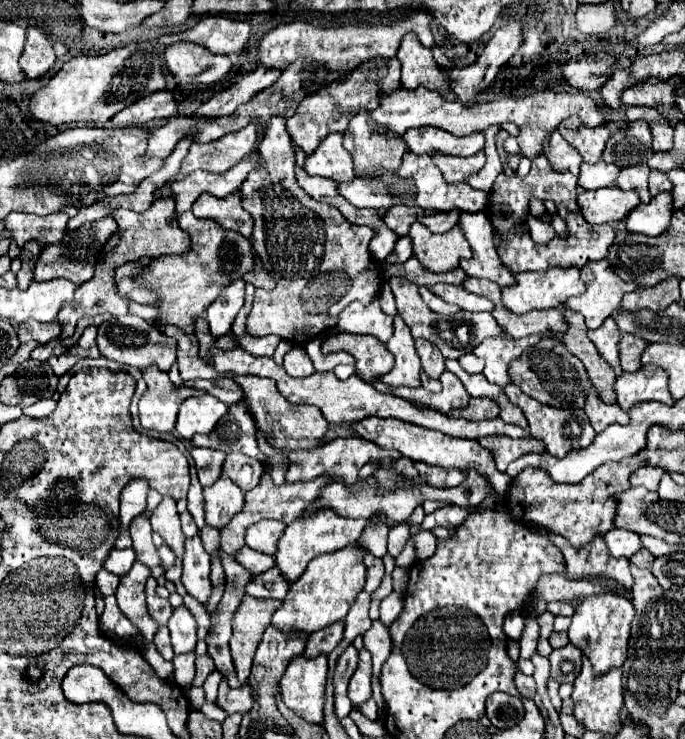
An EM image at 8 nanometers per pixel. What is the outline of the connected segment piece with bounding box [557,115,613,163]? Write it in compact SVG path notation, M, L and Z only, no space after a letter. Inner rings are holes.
M569 117L563 119L557 127L557 131L561 133L561 137L571 143L575 149L579 149L579 153L583 155L583 159L587 163L597 163L603 159L603 149L607 139L613 135L613 127L611 125L601 125L601 127L583 127L581 119Z

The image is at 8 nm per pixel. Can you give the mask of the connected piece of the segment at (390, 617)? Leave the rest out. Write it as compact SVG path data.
M393 591L390 595L384 598L380 604L379 620L385 625L390 626L403 610L404 599L397 592Z

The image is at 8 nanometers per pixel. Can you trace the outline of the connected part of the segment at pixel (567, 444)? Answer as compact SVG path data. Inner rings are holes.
M507 385L505 395L511 397L511 401L525 413L527 421L529 421L529 433L537 439L543 439L547 445L547 451L555 457L565 457L569 451L577 451L583 449L587 445L591 445L591 441L595 439L595 431L591 429L591 423L587 421L587 415L583 409L557 409L557 407L547 407L531 397L527 397L517 385Z

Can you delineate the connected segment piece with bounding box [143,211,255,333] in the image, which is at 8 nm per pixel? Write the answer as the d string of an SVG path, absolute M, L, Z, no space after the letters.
M191 211L183 213L179 217L179 225L181 229L185 229L187 233L191 233L191 243L193 249L185 255L167 255L167 257L157 257L151 261L151 267L145 271L145 285L151 287L157 297L159 297L159 319L157 323L165 323L165 325L177 325L181 327L185 333L193 333L195 329L195 319L203 315L203 311L219 297L219 293L235 279L241 279L245 273L255 269L255 253L253 253L253 241L249 237L243 237L235 231L223 229L215 219L201 219L195 217Z

